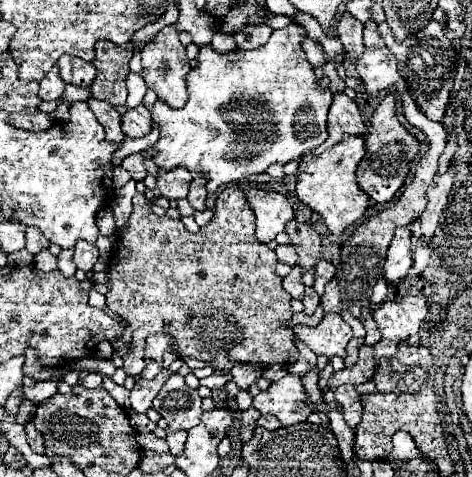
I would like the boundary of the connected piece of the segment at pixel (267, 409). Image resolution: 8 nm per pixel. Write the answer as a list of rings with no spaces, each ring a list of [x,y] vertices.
[[[287,373],[283,379],[273,381],[267,391],[261,391],[253,399],[253,407],[263,415],[275,415],[285,427],[303,423],[311,413],[303,397],[301,377],[295,373]]]

